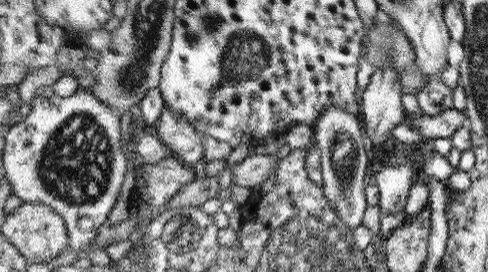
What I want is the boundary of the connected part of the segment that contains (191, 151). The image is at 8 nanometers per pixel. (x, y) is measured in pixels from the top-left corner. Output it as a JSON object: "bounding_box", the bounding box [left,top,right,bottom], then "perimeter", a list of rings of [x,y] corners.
{"bounding_box":[153,105,204,165],"perimeter":[[[166,105],[164,116],[153,130],[168,146],[174,155],[186,165],[200,165],[203,163],[204,150],[201,134],[190,126],[188,120]]]}

